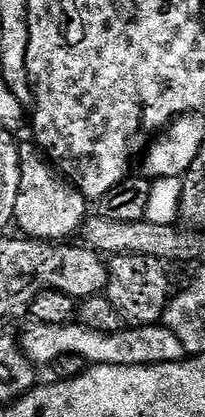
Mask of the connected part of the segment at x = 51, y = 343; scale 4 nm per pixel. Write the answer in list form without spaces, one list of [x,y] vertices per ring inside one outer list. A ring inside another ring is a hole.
[[[74,320],[72,322],[64,322],[61,326],[59,324],[43,324],[42,322],[30,325],[30,330],[25,335],[20,335],[19,341],[24,349],[25,355],[31,359],[38,367],[44,368],[45,365],[55,364],[63,356],[79,356],[86,362],[86,364],[92,364],[95,366],[106,366],[107,364],[119,364],[120,366],[150,366],[151,364],[171,364],[172,362],[182,362],[187,356],[183,344],[179,344],[179,336],[175,336],[175,332],[171,332],[169,327],[164,324],[158,324],[156,326],[129,326],[128,328],[122,328],[116,330],[113,334],[107,332],[95,332],[91,328],[82,326],[80,322]]]

